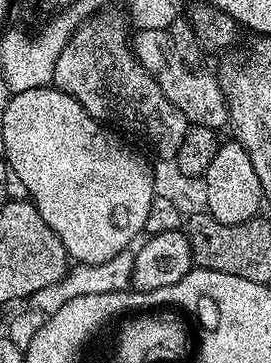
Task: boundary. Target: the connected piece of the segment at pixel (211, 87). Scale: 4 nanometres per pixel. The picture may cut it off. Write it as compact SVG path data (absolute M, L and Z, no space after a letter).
M139 29L133 37L133 48L135 57L149 75L165 91L169 98L183 114L187 116L191 125L209 127L216 131L222 130L222 125L226 126L229 121L227 112L227 96L223 93L223 88L219 86L219 78L214 72L198 73L183 58L183 56L173 47L173 39L170 32L165 29Z

